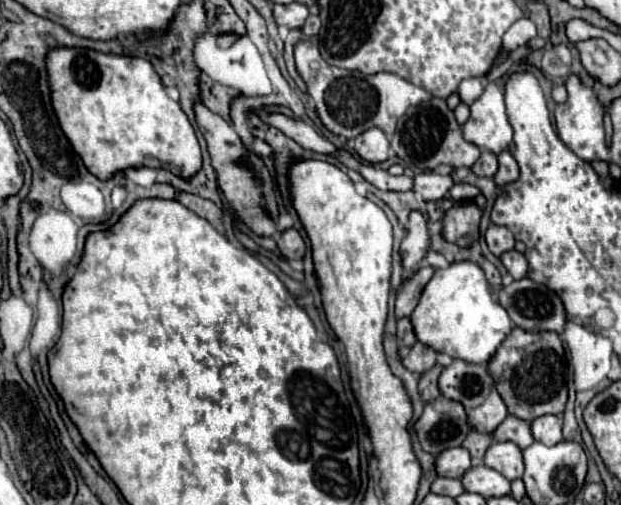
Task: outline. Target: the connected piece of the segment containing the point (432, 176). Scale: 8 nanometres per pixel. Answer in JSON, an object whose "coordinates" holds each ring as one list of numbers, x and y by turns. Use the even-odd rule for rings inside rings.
{"coordinates":[[426,171,414,177,414,191,424,197,424,201,434,201,446,197,446,193,454,187,450,175,440,175,436,171]]}

